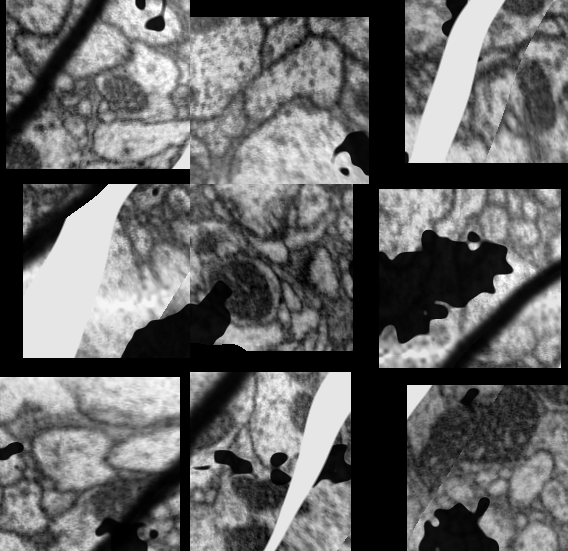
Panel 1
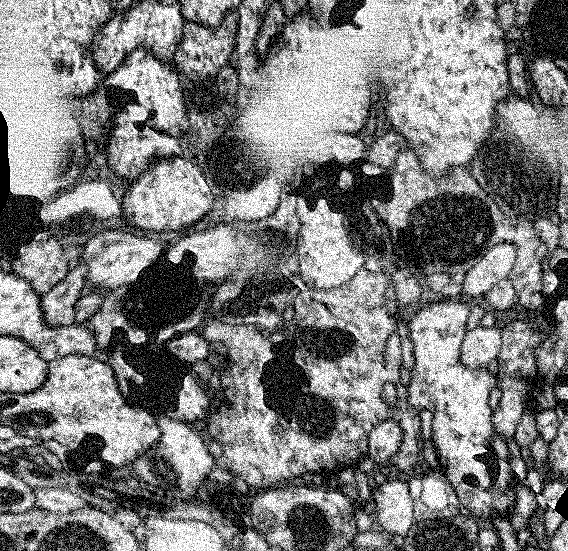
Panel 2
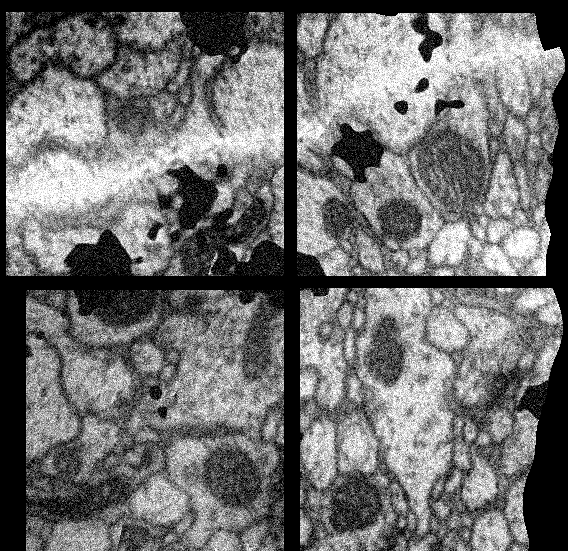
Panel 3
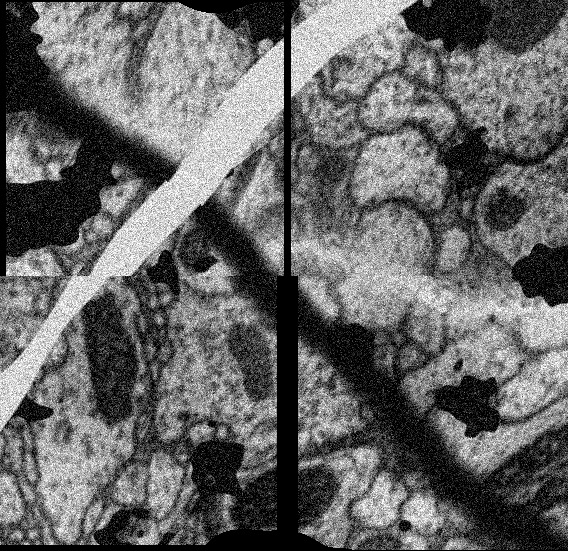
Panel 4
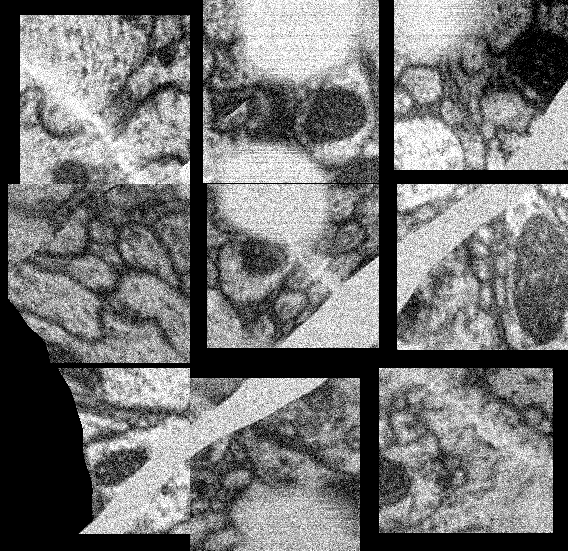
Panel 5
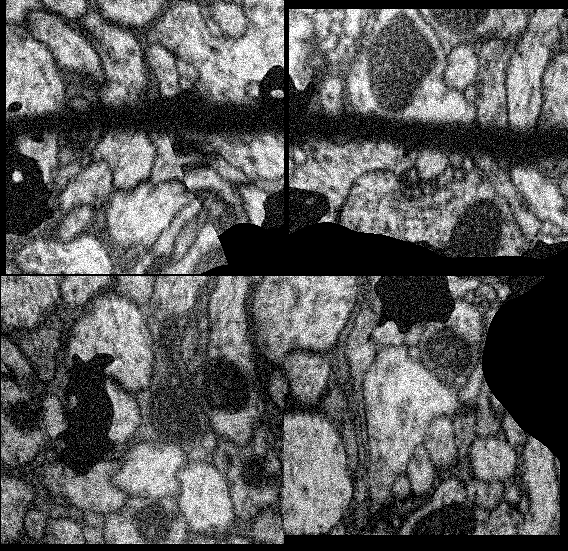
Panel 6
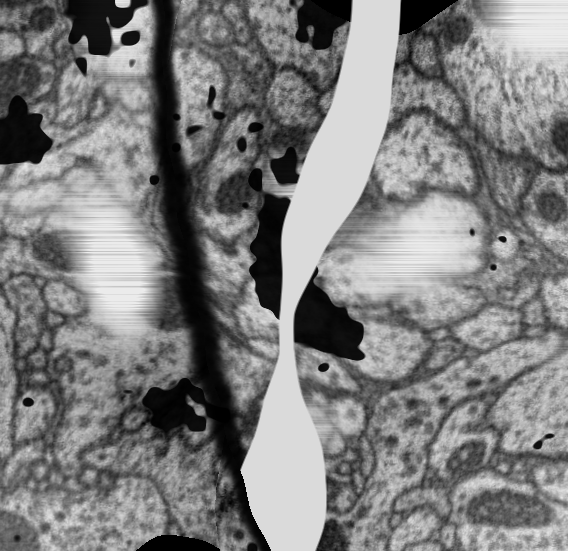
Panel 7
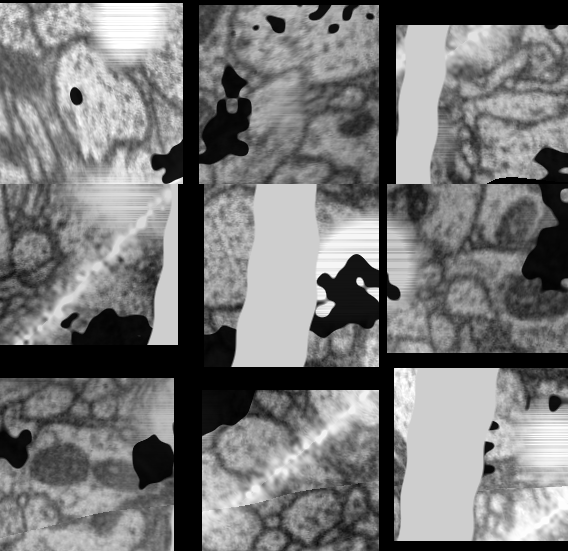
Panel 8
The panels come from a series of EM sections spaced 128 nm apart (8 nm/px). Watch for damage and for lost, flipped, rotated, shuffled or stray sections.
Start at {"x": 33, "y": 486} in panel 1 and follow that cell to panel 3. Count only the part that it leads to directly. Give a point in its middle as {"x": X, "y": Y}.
{"x": 22, "y": 271}

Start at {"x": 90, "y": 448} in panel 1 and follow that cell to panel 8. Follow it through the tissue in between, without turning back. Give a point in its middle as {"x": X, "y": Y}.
{"x": 250, "y": 442}

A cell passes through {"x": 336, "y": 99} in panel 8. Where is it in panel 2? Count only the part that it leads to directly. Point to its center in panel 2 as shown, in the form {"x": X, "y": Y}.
{"x": 382, "y": 156}

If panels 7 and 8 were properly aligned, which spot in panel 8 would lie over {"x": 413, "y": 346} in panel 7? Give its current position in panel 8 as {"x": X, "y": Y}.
{"x": 260, "y": 529}

